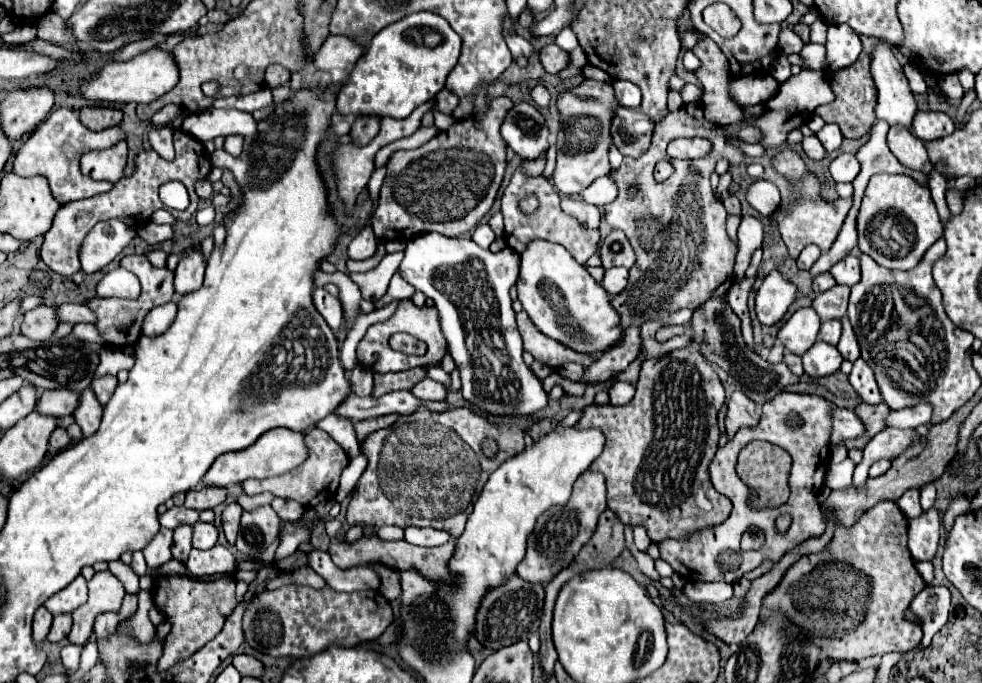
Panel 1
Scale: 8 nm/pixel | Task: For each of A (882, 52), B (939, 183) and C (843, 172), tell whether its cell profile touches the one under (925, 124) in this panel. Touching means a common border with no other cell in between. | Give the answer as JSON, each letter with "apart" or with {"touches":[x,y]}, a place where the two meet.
{"A":{"touches":[912,119]},"B":"apart","C":"apart"}

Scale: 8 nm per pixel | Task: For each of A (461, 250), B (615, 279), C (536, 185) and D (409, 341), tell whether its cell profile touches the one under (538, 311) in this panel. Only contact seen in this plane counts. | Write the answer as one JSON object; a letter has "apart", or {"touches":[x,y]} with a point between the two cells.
{"A":{"touches":[519,268]},"B":{"touches":[606,289]},"C":{"touches":[555,243]},"D":"apart"}

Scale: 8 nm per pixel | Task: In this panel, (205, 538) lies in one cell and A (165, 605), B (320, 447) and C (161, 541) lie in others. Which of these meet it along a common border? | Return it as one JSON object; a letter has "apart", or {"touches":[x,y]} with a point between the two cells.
{"A":"apart","B":"apart","C":"apart"}

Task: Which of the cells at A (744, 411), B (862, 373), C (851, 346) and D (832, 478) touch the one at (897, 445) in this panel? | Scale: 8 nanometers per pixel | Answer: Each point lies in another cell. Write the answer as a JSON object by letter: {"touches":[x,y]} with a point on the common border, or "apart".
{"A":"apart","B":"apart","C":"apart","D":{"touches":[853,473]}}

